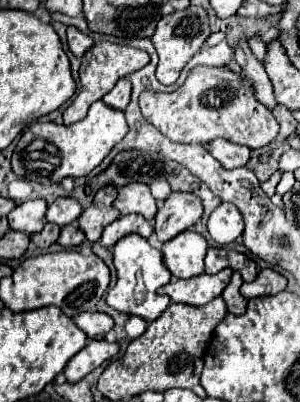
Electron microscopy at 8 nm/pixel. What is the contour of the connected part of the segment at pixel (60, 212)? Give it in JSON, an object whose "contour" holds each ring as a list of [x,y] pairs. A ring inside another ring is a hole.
{"contour":[[[63,196],[63,198],[57,198],[57,200],[49,206],[49,210],[47,210],[47,220],[53,222],[53,224],[59,224],[59,226],[67,226],[67,224],[75,222],[81,212],[83,212],[83,208],[81,208],[81,204],[79,204],[75,198]]]}

